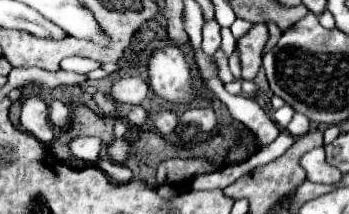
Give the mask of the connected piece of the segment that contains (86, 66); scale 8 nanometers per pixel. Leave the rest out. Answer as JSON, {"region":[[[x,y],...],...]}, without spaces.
{"region":[[[68,57],[61,61],[60,69],[71,71],[78,74],[87,74],[88,72],[100,68],[100,62],[82,57]]]}

